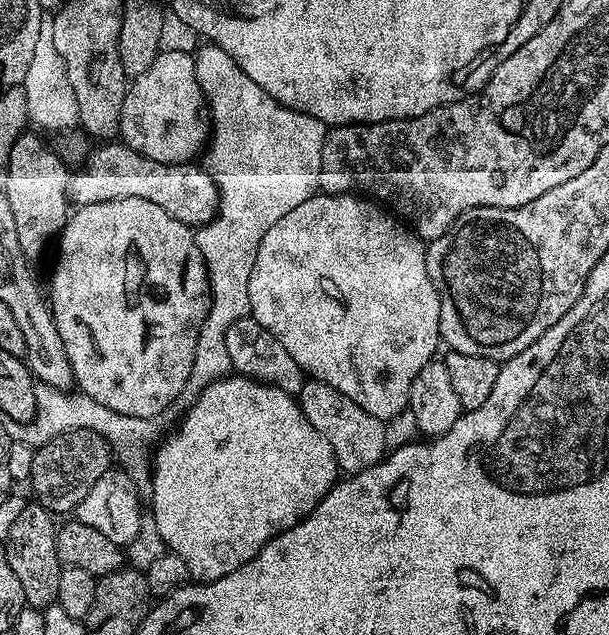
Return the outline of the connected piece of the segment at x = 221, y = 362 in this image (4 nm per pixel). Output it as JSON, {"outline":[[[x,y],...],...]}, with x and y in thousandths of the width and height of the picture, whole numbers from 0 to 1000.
{"outline":[[[335,68],[319,83],[319,90],[323,129],[340,157],[342,170],[346,172],[346,213],[337,235],[337,268],[360,301],[360,328],[353,332],[353,342],[320,365],[320,380],[340,420],[340,443],[346,446],[346,485],[330,513],[317,564],[317,583],[297,625],[299,635],[307,639],[350,600],[365,598],[381,584],[376,551],[369,546],[369,526],[376,513],[383,513],[383,507],[412,490],[409,431],[415,431],[422,394],[435,369],[442,369],[442,361],[452,351],[461,350],[461,343],[468,343],[475,331],[494,324],[494,318],[525,301],[527,236],[540,206],[539,197],[521,186],[470,170],[442,148],[435,148],[435,142],[429,142],[429,135],[422,135],[422,129],[415,129],[415,123],[409,123],[409,117],[402,117],[396,104],[389,104],[389,98],[383,98],[383,91],[376,91],[376,85],[369,85],[369,79],[363,79],[355,69]]]}

